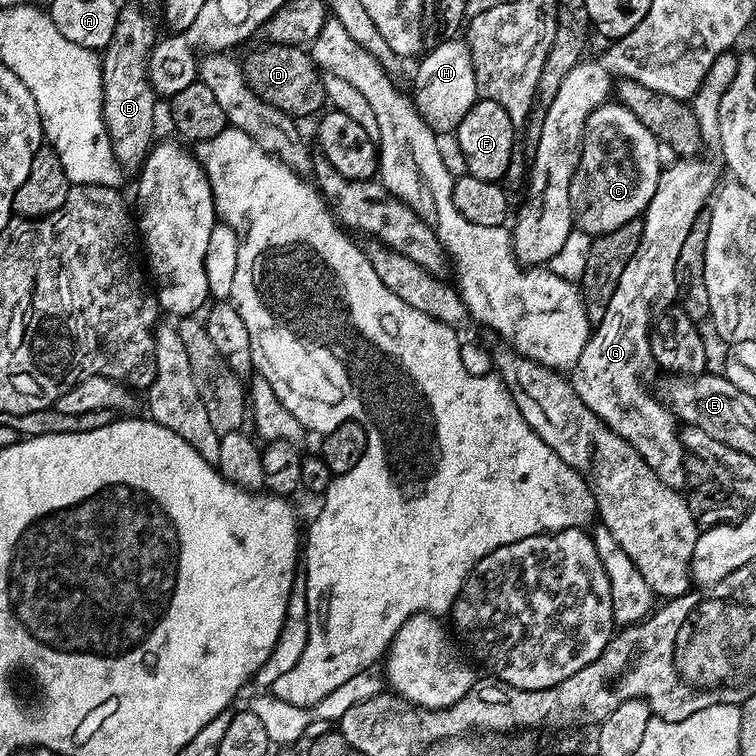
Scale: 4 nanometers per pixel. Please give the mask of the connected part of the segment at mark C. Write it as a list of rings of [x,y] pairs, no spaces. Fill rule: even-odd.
[[[605,102],[590,114],[584,127],[584,137],[580,147],[580,161],[570,182],[570,210],[572,223],[591,238],[606,234],[610,230],[618,230],[618,226],[626,226],[626,222],[643,217],[648,209],[650,198],[654,198],[654,190],[658,186],[662,166],[658,162],[658,146],[660,141],[628,108],[618,102]]]

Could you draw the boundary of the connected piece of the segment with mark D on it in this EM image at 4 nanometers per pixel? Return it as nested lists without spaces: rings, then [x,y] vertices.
[[[268,42],[265,45],[265,48],[250,53],[242,60],[244,77],[249,87],[266,103],[273,104],[286,115],[293,118],[312,115],[315,117],[325,107],[326,101],[324,99],[324,76],[316,67],[311,55],[300,46],[275,42]]]

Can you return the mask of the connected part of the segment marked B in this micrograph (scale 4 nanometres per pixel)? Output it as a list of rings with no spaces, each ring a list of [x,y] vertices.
[[[120,8],[120,17],[114,26],[114,38],[110,38],[108,47],[102,52],[102,82],[104,83],[104,125],[108,128],[108,137],[112,143],[112,149],[116,155],[116,161],[120,163],[125,173],[139,173],[144,159],[154,143],[152,131],[156,128],[156,103],[158,97],[152,89],[152,83],[148,77],[148,56],[152,53],[158,39],[156,28],[152,20],[144,12],[136,8]]]

